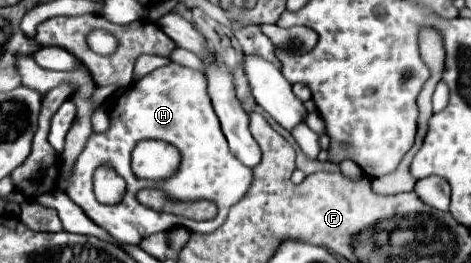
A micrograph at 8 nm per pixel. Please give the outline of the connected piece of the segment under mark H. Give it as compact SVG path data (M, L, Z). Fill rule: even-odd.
M169 63L165 67L151 71L149 75L135 81L123 95L115 99L115 107L109 113L109 121L111 121L109 129L103 133L93 133L89 137L83 153L79 155L75 163L73 175L65 177L61 173L59 183L57 183L59 189L65 191L95 225L105 229L113 239L121 243L139 245L141 239L153 233L161 233L157 229L169 231L175 227L187 227L191 233L215 231L225 221L229 207L241 201L245 193L249 191L251 181L253 181L253 171L231 155L227 147L227 139L223 137L223 131L219 127L219 119L211 107L213 105L207 93L207 79L201 71L195 71L177 63ZM143 139L161 139L175 145L181 151L183 161L175 177L165 179L165 181L147 181L133 175L131 151L135 143ZM105 163L115 167L115 171L127 183L127 193L123 201L115 205L103 205L93 195L93 181L91 181L93 171ZM147 187L163 191L165 197L173 201L199 201L199 199L213 201L217 203L219 213L211 221L197 223L185 217L153 211L135 199L135 193Z

